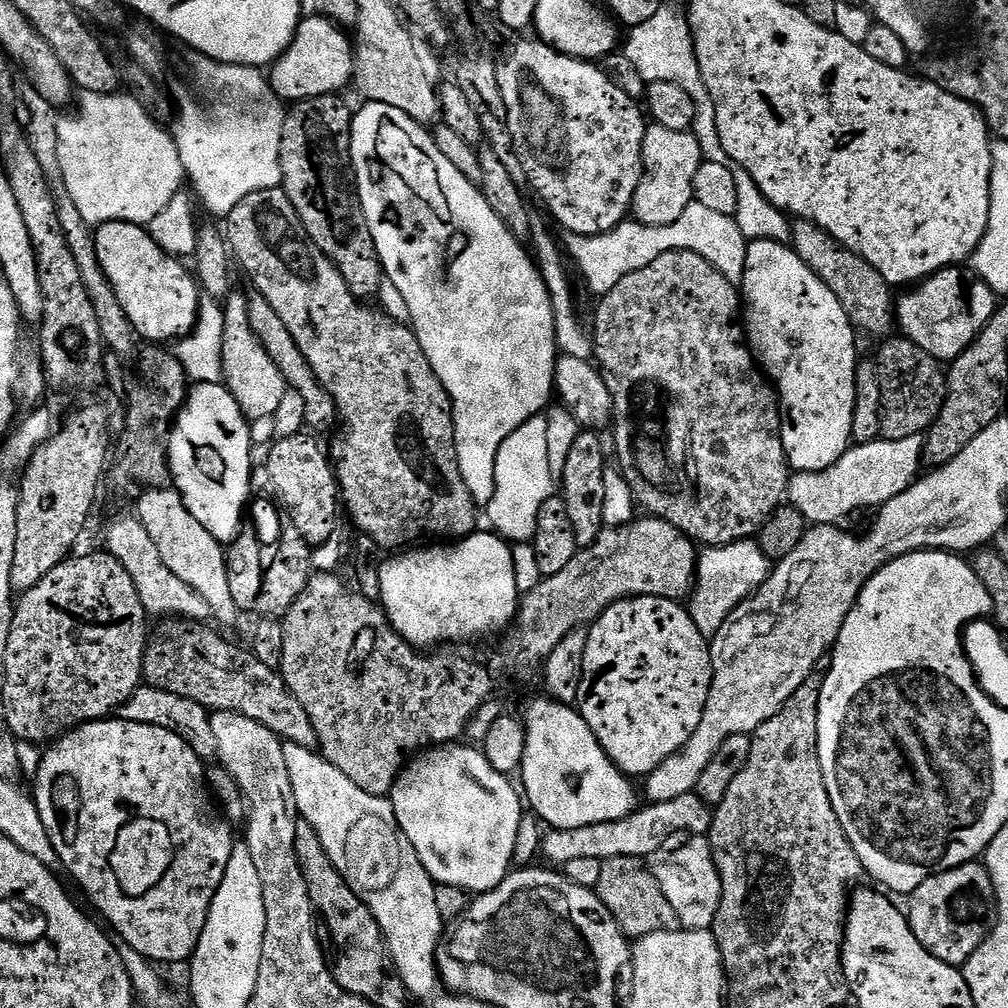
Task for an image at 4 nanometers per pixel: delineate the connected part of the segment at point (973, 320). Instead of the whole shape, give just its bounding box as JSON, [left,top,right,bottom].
[894,266,998,362]

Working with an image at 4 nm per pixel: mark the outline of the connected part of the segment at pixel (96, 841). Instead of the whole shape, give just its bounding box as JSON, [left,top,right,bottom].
[34,718,234,965]

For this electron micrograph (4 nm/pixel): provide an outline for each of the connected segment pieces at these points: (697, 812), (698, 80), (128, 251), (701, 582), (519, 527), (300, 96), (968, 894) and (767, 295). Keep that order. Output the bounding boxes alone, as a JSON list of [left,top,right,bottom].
[[542,794,713,866],[624,6,731,166],[95,221,202,342],[686,538,773,638],[486,414,554,542],[270,14,356,102],[906,862,996,966],[742,240,858,472]]

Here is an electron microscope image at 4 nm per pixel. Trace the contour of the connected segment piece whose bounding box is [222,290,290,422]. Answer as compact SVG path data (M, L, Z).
M233 290L227 300L223 301L222 307L225 316L225 333L222 336L223 383L249 421L275 417L278 406L282 406L282 398L290 389L282 378L282 370L274 366L274 358L266 354L262 342L250 326L247 295L243 291L240 293L240 290Z

